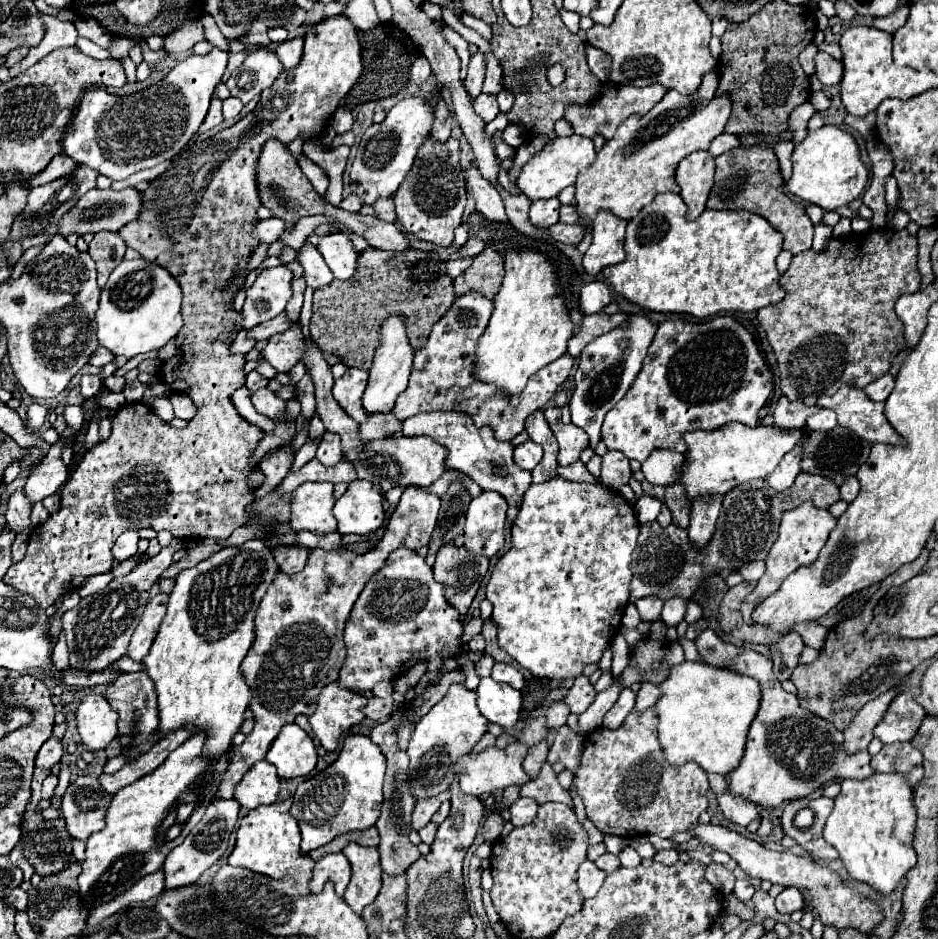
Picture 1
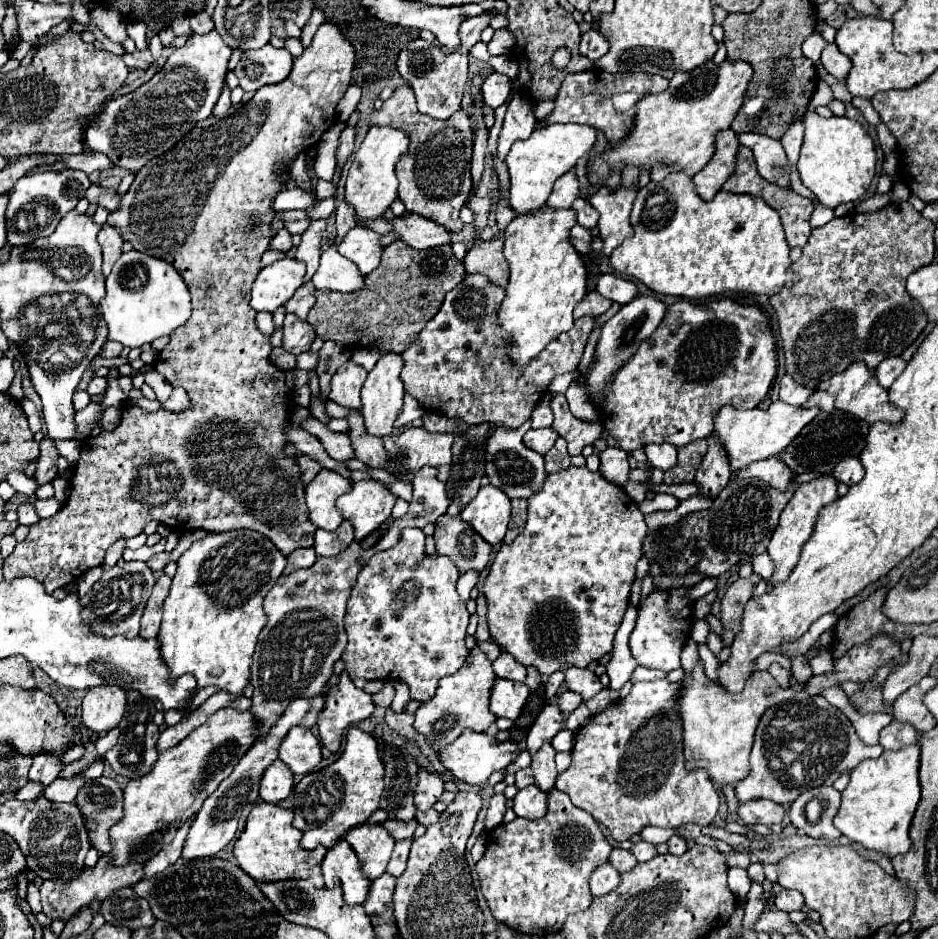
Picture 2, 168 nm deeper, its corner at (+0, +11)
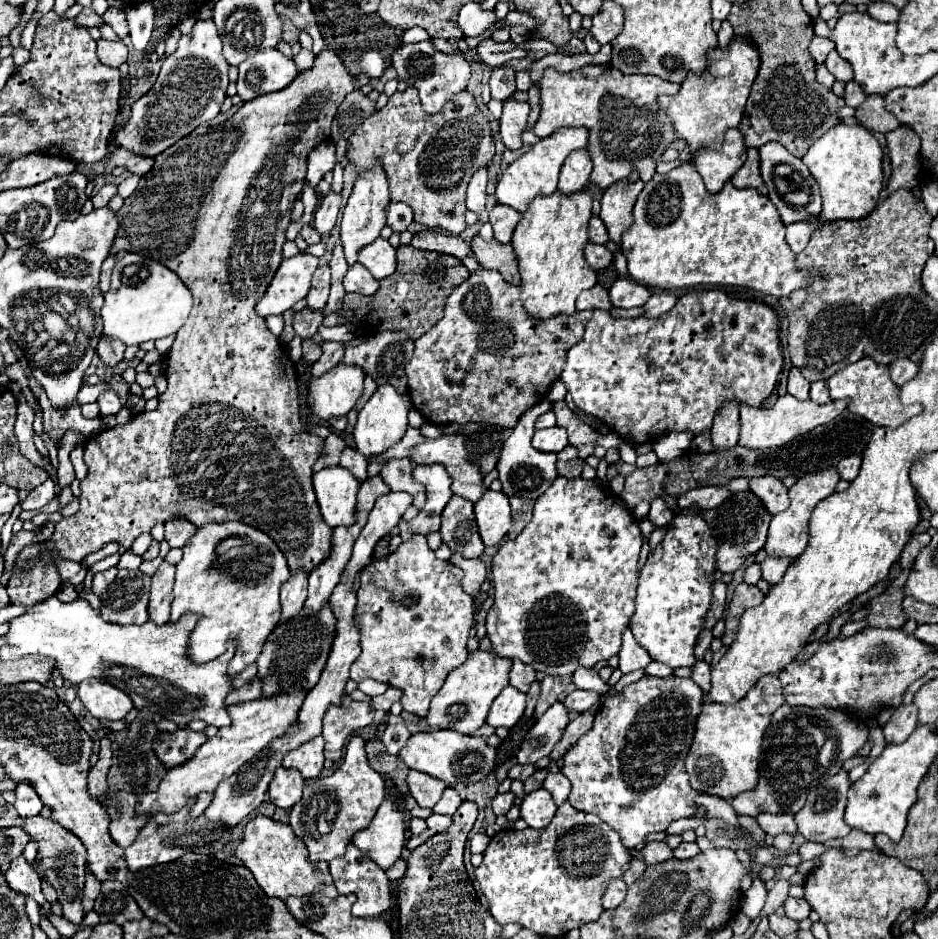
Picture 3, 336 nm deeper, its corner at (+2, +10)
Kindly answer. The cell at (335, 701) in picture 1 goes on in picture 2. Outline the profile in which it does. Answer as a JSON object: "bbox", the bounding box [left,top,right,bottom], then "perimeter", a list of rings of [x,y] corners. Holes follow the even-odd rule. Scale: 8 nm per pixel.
{"bbox":[317,670,375,752],"perimeter":[[[343,670],[339,682],[327,690],[325,706],[317,718],[317,728],[323,744],[331,752],[337,752],[343,740],[343,732],[351,724],[369,718],[373,708],[375,704],[371,700],[371,694],[355,688],[353,680]]]}

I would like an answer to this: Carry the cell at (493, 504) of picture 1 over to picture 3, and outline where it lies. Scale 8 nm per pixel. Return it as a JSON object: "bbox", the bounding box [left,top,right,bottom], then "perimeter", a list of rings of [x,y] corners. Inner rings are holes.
{"bbox":[475,489,511,547],"perimeter":[[[489,489],[481,501],[475,503],[475,517],[483,543],[487,547],[497,545],[511,529],[511,507],[507,495]]]}

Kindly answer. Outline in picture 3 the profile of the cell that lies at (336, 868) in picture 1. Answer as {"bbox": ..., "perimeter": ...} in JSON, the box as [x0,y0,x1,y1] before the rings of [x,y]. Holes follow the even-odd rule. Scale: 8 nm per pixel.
{"bbox":[329,845,391,917],"perimeter":[[[355,845],[347,847],[347,853],[343,857],[337,857],[329,863],[331,875],[333,875],[333,883],[337,887],[337,891],[341,895],[349,895],[355,893],[357,901],[353,905],[353,915],[355,917],[379,917],[385,911],[389,911],[391,907],[391,881],[387,879],[385,871],[375,865],[375,861],[371,861],[365,853],[361,853]]]}

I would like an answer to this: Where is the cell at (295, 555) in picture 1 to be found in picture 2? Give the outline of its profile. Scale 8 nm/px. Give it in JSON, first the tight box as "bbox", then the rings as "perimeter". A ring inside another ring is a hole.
{"bbox":[285,548,317,574],"perimeter":[[[299,548],[299,550],[293,550],[289,556],[287,556],[287,566],[285,566],[285,574],[293,572],[293,570],[299,570],[299,568],[309,568],[313,566],[313,562],[317,560],[313,548]]]}

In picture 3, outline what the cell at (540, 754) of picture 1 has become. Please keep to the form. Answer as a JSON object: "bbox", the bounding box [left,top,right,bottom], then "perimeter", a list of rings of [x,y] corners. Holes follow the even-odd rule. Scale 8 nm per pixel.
{"bbox":[543,773,571,805],"perimeter":[[[551,773],[547,775],[543,787],[553,795],[553,801],[557,805],[563,805],[571,793],[571,783],[567,781],[567,777],[563,773]]]}

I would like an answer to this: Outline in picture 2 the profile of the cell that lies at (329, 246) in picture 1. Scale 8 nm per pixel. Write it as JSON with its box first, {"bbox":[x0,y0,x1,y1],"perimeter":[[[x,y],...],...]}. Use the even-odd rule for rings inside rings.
{"bbox":[337,226,383,276],"perimeter":[[[355,226],[337,244],[337,250],[345,258],[349,258],[353,264],[357,264],[359,272],[365,276],[379,266],[383,246],[379,244],[377,232],[363,228],[363,226]]]}

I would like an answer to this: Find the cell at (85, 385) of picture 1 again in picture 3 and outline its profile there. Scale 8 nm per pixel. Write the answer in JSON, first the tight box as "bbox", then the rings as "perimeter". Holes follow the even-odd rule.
{"bbox":[97,391,123,415],"perimeter":[[[105,391],[105,393],[99,397],[97,403],[99,403],[103,415],[117,415],[117,413],[123,409],[123,403],[121,403],[121,399],[117,397],[115,391]]]}

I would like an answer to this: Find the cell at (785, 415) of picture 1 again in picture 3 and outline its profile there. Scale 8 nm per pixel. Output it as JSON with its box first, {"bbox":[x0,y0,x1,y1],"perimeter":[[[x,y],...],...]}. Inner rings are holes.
{"bbox":[787,369,809,399],"perimeter":[[[791,369],[789,373],[789,383],[787,383],[787,391],[793,395],[793,397],[799,397],[799,399],[807,399],[809,397],[809,381],[799,373],[799,369]]]}

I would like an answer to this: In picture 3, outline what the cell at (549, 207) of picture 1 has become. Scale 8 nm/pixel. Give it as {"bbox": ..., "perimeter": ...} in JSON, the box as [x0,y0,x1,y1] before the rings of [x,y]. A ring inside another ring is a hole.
{"bbox":[559,149,593,193],"perimeter":[[[579,149],[567,157],[563,163],[561,175],[559,175],[559,191],[563,193],[575,193],[587,187],[589,175],[593,169],[593,161],[587,153],[587,149]]]}

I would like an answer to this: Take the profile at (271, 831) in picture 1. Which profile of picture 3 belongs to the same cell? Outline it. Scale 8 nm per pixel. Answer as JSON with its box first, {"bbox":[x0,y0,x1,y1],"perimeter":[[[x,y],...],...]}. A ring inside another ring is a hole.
{"bbox":[237,815,339,899],"perimeter":[[[257,815],[245,829],[245,837],[237,849],[237,857],[253,873],[253,877],[257,879],[267,897],[287,899],[287,897],[305,897],[321,891],[331,899],[337,899],[339,895],[333,885],[327,863],[309,861],[307,849],[301,841],[297,841],[291,825]]]}

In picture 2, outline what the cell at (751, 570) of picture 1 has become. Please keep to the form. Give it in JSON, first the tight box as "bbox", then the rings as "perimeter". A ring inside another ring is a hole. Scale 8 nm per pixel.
{"bbox":[751,552,773,580],"perimeter":[[[767,552],[755,556],[751,564],[753,564],[753,570],[755,570],[761,578],[765,578],[765,580],[771,578],[771,574],[773,574],[773,562],[771,562],[771,558],[769,558]]]}

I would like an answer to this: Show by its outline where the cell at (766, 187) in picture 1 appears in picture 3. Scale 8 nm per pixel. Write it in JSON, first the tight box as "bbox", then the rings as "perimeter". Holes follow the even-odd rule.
{"bbox":[731,149,761,189],"perimeter":[[[749,149],[747,151],[747,161],[743,163],[743,167],[731,177],[733,185],[743,189],[743,187],[753,187],[753,189],[761,189],[761,173],[759,173],[759,151],[757,149]]]}

